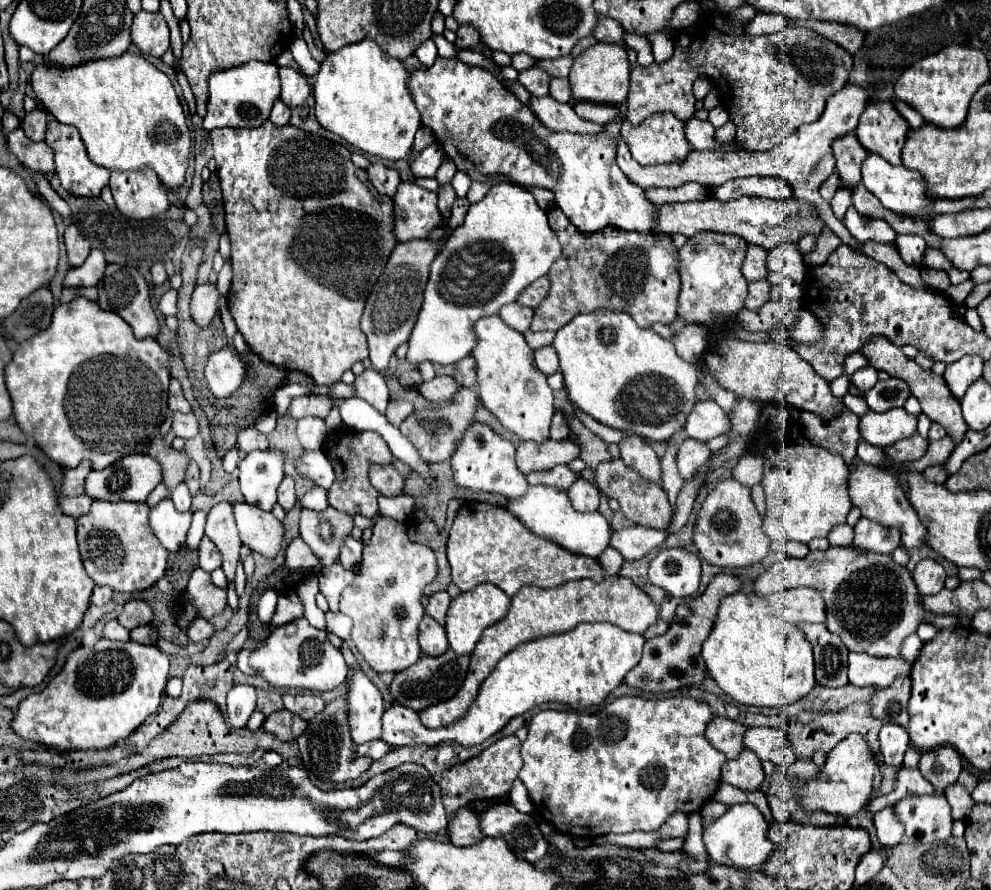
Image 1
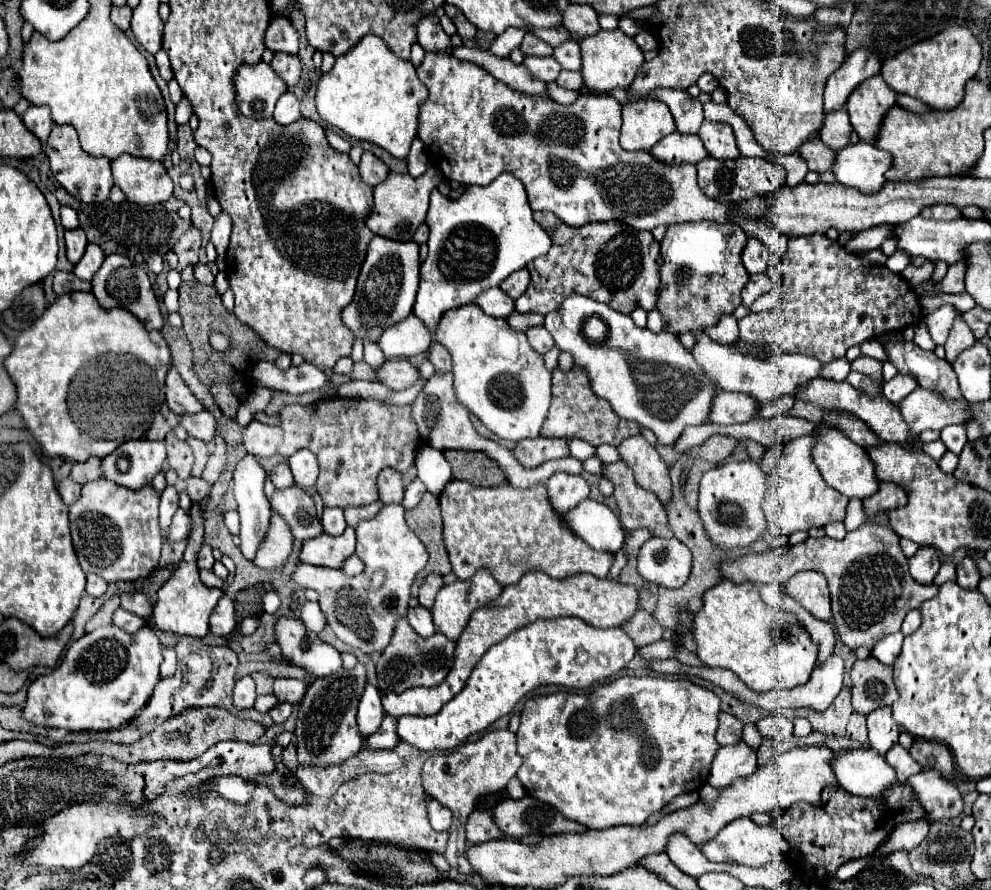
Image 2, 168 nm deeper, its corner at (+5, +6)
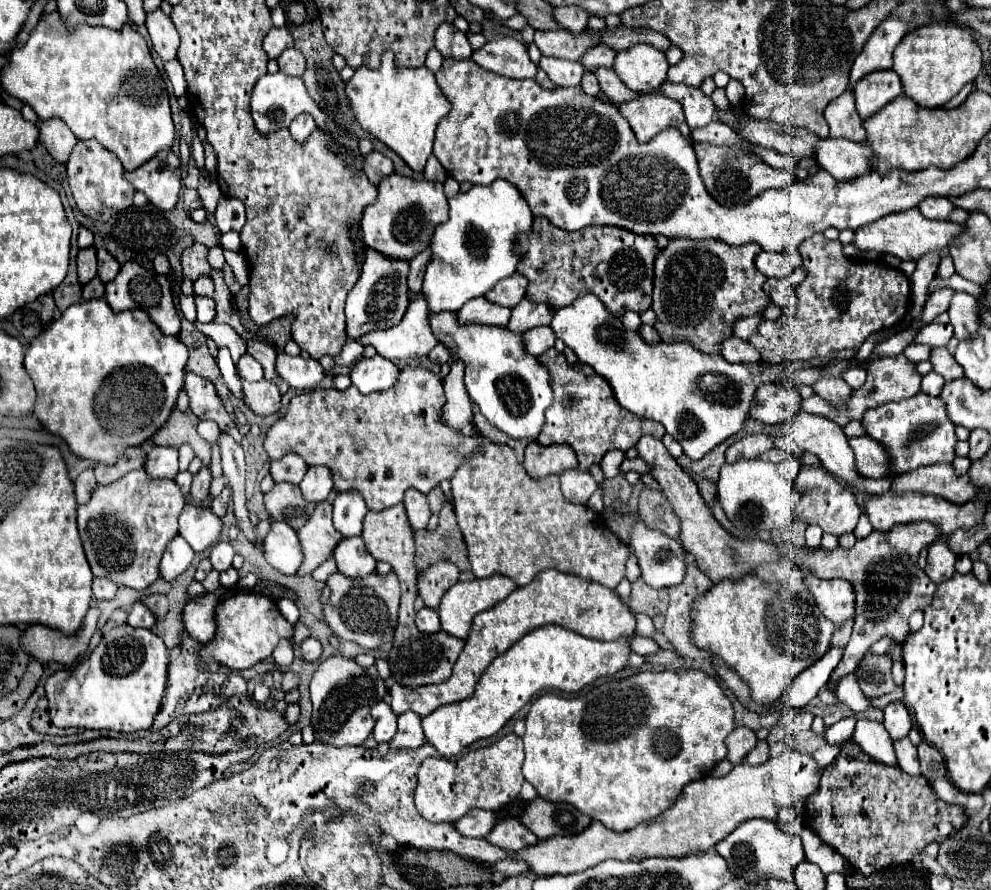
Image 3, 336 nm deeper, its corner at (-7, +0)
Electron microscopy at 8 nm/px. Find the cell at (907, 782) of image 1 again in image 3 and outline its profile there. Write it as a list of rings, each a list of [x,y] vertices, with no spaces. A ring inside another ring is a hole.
[[[909,737],[895,739],[893,747],[895,747],[895,757],[897,757],[897,767],[905,771],[907,775],[921,775],[919,761],[917,761],[917,749],[909,741]]]

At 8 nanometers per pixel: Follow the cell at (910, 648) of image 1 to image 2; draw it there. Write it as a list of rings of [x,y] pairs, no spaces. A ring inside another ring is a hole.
[[[903,633],[885,635],[885,637],[871,649],[871,655],[873,655],[875,659],[879,659],[881,663],[893,665],[895,657],[901,653],[901,641],[903,641]]]

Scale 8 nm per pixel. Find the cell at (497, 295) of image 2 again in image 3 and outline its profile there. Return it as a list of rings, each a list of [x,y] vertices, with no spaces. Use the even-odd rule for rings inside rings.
[[[485,297],[481,299],[471,299],[461,307],[459,313],[455,313],[461,321],[465,323],[481,323],[481,325],[493,325],[493,327],[505,327],[511,315],[511,309],[495,305],[487,301]]]

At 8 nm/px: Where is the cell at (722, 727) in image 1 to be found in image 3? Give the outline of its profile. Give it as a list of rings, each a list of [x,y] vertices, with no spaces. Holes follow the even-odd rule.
[[[735,727],[729,737],[727,737],[727,759],[731,763],[741,763],[745,759],[745,755],[755,747],[757,743],[757,737],[751,729],[747,727]]]

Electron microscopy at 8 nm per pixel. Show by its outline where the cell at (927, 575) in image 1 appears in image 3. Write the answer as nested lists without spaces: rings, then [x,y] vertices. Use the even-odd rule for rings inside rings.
[[[939,539],[929,547],[925,573],[933,583],[941,583],[955,573],[955,559],[957,555],[945,545],[943,539]]]

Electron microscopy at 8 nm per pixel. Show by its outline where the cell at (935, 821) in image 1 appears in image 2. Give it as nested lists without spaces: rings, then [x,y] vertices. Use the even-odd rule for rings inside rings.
[[[933,769],[909,777],[907,785],[913,789],[915,801],[925,809],[927,823],[935,823],[945,817],[953,819],[963,811],[962,795],[955,781],[945,779]]]

